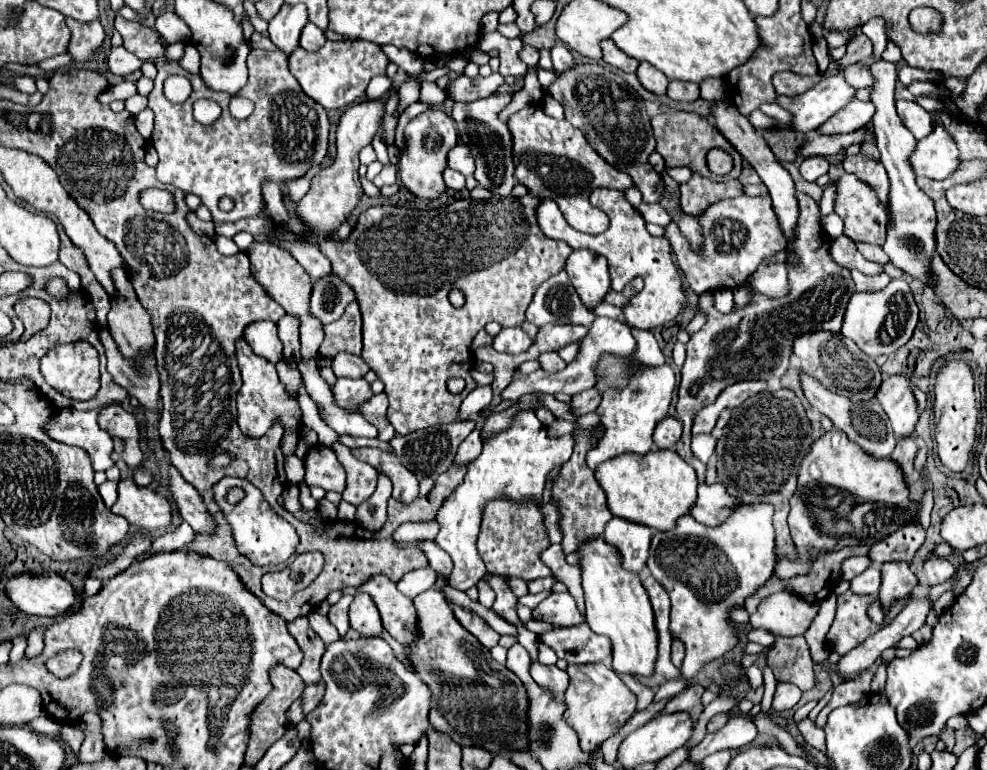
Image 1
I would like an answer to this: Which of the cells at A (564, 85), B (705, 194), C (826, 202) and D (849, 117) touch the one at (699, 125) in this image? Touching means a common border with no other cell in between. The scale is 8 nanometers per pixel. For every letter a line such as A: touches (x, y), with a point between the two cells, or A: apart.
A: touches (652, 133)
B: touches (711, 179)
C: apart
D: apart

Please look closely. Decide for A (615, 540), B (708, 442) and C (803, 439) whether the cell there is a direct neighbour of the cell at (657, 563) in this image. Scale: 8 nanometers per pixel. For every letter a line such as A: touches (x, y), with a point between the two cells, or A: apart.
A: touches (648, 551)
B: apart
C: touches (772, 521)

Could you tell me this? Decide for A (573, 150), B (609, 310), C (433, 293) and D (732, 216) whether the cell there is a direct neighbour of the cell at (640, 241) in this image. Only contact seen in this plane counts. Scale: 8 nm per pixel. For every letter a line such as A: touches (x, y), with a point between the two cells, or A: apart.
A: touches (567, 221)
B: touches (623, 314)
C: touches (543, 233)
D: touches (675, 259)

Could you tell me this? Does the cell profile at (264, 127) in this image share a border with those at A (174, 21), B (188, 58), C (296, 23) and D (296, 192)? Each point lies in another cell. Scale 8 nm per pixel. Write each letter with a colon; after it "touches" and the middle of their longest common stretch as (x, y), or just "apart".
A: touches (160, 36)
B: touches (186, 69)
C: touches (282, 51)
D: touches (296, 179)

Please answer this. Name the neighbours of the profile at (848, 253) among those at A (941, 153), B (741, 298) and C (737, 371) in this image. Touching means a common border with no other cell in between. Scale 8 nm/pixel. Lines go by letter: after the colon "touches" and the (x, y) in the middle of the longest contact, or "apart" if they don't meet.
A: apart
B: apart
C: touches (834, 259)

